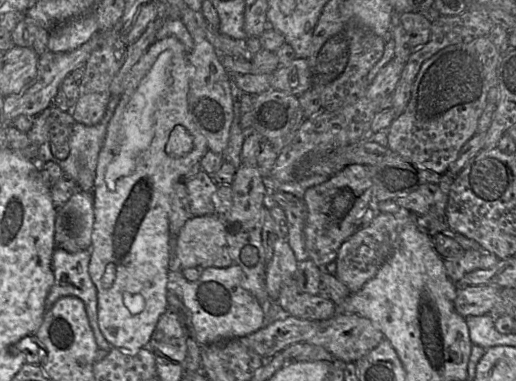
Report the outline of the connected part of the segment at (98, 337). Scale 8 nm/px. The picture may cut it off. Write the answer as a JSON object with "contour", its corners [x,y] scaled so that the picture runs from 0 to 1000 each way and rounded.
{"contour":[[[109,651],[101,672],[105,743],[87,790],[87,819],[118,780],[145,777],[163,793],[172,850],[192,916],[213,921],[215,903],[202,887],[190,853],[188,759],[178,740],[171,701],[176,677],[172,656],[134,664]]]}

